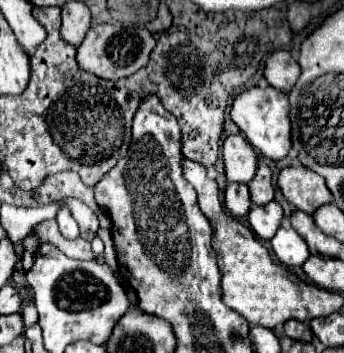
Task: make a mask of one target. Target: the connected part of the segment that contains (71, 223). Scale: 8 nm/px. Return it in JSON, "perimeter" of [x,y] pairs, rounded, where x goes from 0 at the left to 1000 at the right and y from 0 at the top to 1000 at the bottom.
{"perimeter":[[[174,584],[169,606],[163,606],[163,629],[169,629],[174,657],[180,657],[186,674],[215,680],[215,674],[233,669],[233,657],[227,657],[227,635],[221,635],[221,623],[209,618],[209,606],[203,606],[203,595],[198,595],[192,584]]]}

